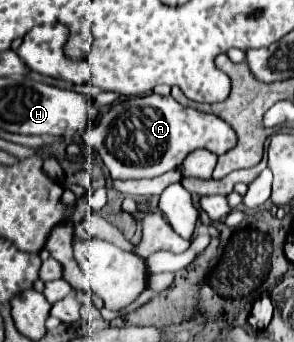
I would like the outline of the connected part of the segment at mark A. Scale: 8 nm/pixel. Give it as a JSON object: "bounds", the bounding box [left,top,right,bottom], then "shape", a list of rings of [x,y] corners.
{"bounds":[83,93,237,179],"shape":[[[155,93],[115,101],[99,115],[93,127],[83,131],[83,139],[89,149],[101,155],[113,179],[157,177],[177,169],[193,149],[209,149],[215,155],[223,155],[237,143],[235,131],[219,117],[183,107],[171,95],[161,97]]]}

